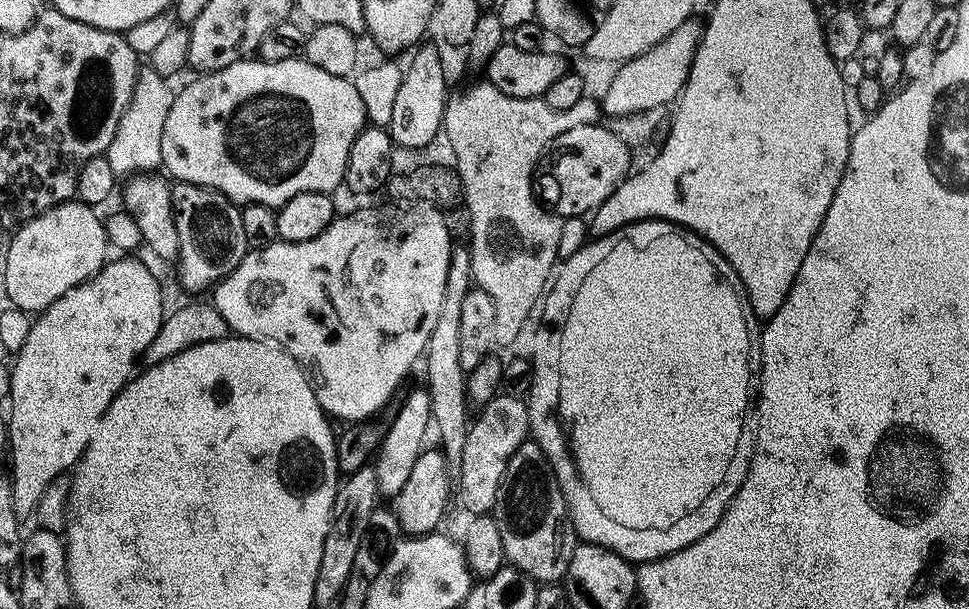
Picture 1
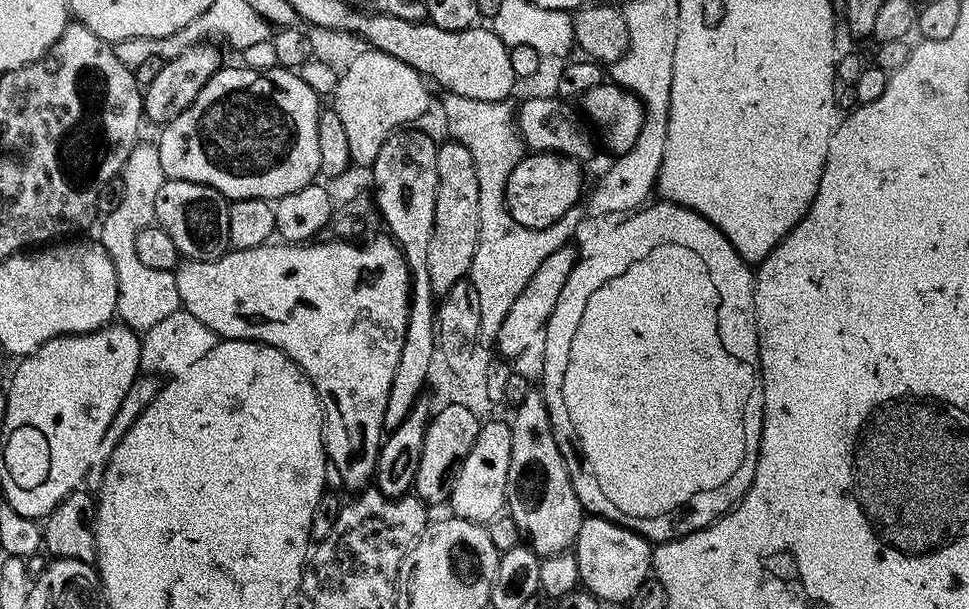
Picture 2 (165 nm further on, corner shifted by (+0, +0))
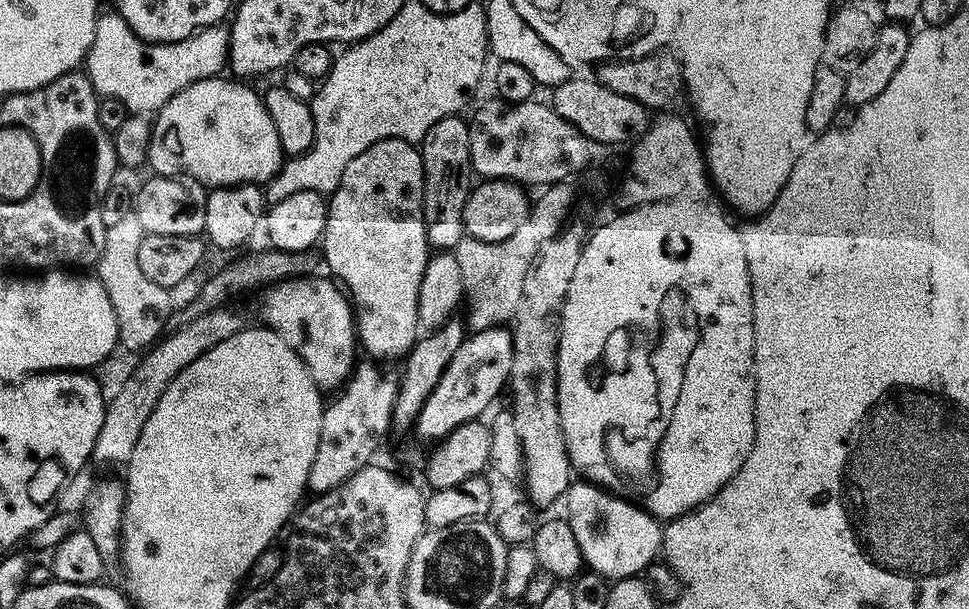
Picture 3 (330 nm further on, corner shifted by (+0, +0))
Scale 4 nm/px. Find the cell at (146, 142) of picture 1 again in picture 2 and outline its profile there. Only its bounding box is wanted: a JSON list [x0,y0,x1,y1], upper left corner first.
[98,143,166,282]

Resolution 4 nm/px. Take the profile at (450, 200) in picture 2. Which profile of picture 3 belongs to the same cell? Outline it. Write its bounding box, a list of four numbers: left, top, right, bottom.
[420,116,474,254]

